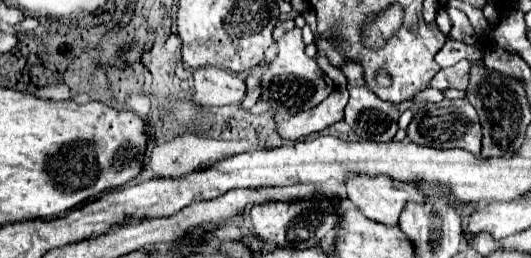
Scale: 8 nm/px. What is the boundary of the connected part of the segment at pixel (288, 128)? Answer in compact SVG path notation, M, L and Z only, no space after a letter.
M334 90L318 108L298 112L286 122L278 122L278 134L282 138L298 140L312 132L320 132L344 118L344 108L348 104L348 90Z

